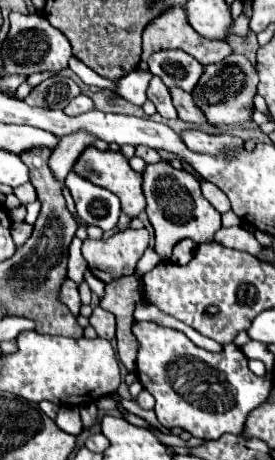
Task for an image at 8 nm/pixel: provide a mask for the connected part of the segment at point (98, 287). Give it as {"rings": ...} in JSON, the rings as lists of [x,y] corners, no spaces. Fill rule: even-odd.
{"rings":[[[86,269],[86,271],[84,271],[84,281],[90,285],[90,289],[92,289],[94,293],[98,293],[98,297],[102,297],[102,293],[104,293],[105,289],[105,284],[102,283],[98,277],[94,277],[90,269]]]}

